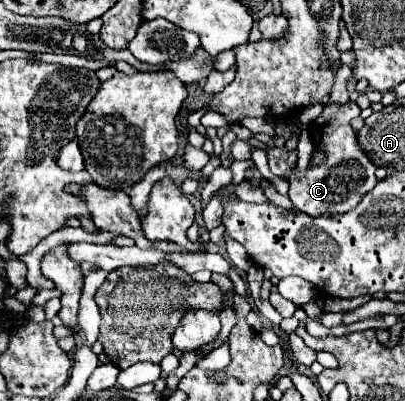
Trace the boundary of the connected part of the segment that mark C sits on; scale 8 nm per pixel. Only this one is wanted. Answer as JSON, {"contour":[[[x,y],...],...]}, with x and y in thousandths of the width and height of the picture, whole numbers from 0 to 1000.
{"contour":[[[857,254],[847,264],[837,259],[817,259],[798,274],[798,284],[768,309],[768,339],[773,339],[773,354],[778,354],[778,369],[783,374],[798,374],[807,384],[807,404],[788,419],[758,419],[758,429],[738,429],[733,424],[733,379],[714,379],[704,369],[664,369],[654,359],[654,374],[659,374],[659,394],[664,394],[664,419],[679,439],[704,439],[714,449],[714,494],[723,504],[723,514],[748,529],[748,534],[763,534],[763,539],[802,539],[802,534],[847,534],[847,529],[862,529],[867,519],[877,519],[891,494],[931,459],[931,444],[926,444],[926,414],[921,404],[901,389],[901,379],[891,379],[891,369],[881,364],[881,349],[877,349],[877,324],[867,319],[867,299],[877,289],[886,289],[891,269],[877,259],[877,254]]]}

